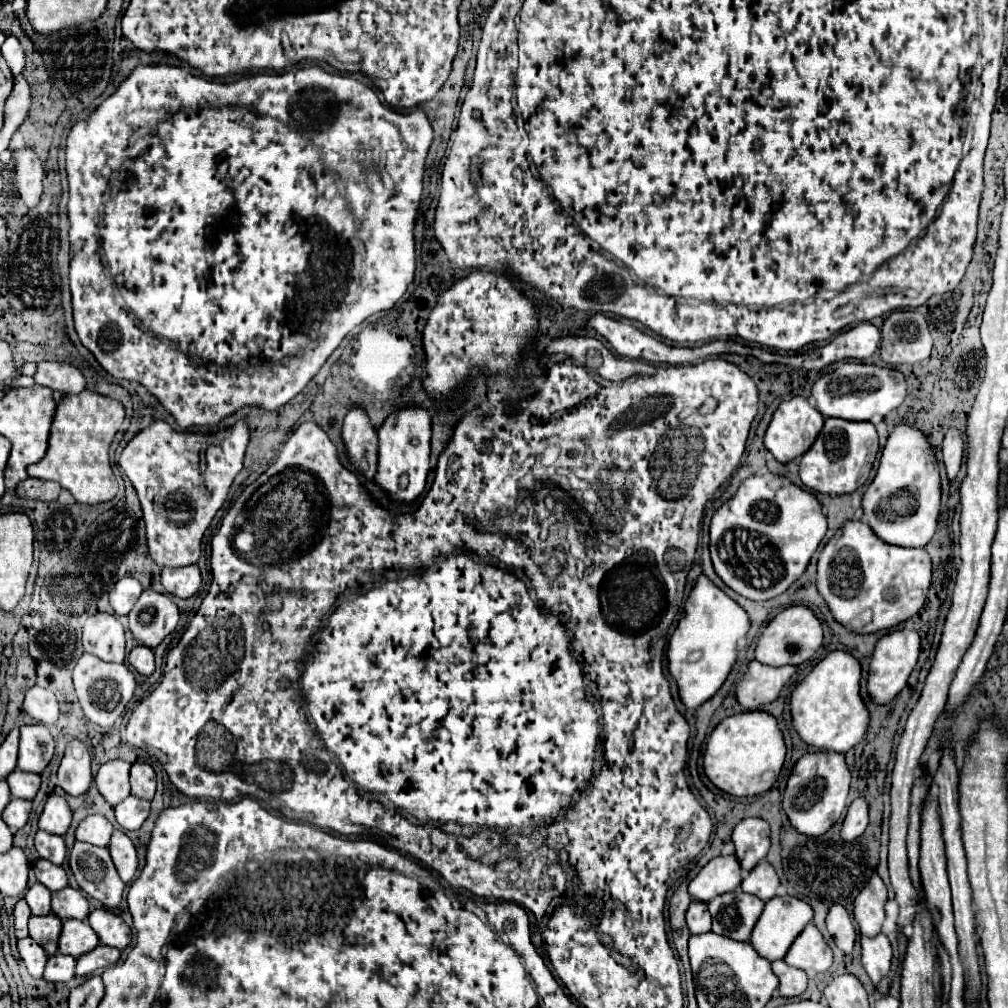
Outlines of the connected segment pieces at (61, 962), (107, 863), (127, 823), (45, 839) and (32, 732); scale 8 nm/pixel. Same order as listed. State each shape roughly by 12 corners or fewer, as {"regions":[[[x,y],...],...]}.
{"regions":[[[58,952],[48,958],[44,978],[70,982],[76,958]],[[74,842],[70,870],[78,886],[116,908],[120,880],[108,848]],[[128,796],[114,810],[124,830],[138,830],[150,802]],[[38,830],[36,852],[54,864],[66,856],[64,838]],[[44,724],[20,728],[18,768],[42,774],[54,754]]]}

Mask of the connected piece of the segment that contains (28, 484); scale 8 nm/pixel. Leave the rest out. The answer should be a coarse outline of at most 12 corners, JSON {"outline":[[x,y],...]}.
{"outline":[[26,478],[16,496],[40,502],[58,500],[58,482]]}

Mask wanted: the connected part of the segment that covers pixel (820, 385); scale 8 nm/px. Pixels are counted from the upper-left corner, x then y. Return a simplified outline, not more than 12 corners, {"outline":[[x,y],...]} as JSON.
{"outline":[[844,362],[812,400],[824,418],[866,422],[906,398],[898,370]]}

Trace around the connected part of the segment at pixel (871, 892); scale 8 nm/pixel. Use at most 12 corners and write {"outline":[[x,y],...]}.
{"outline":[[872,874],[854,900],[860,934],[882,930],[886,886]]}

